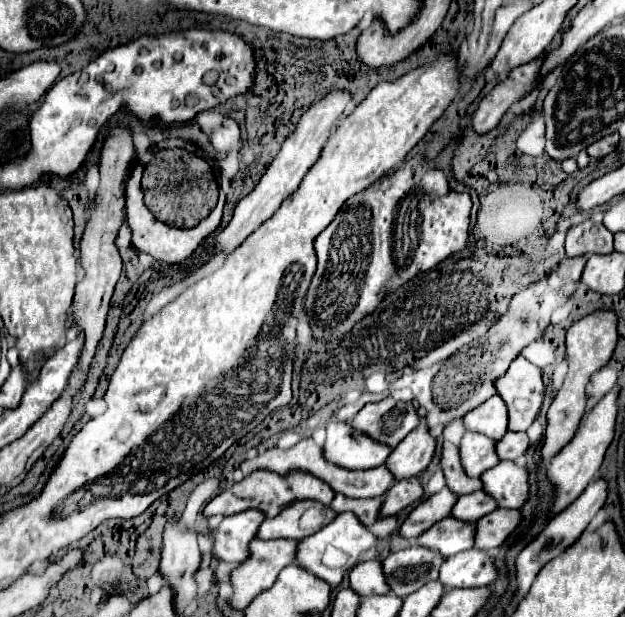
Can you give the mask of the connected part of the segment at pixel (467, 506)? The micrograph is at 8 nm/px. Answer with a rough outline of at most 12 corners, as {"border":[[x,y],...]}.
{"border":[[479,490],[461,496],[451,516],[477,522],[497,508],[495,498]]}

